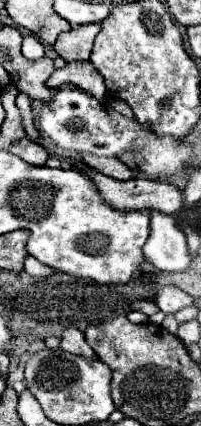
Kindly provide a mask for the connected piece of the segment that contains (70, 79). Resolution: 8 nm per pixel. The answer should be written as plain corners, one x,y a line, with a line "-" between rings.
71,62
65,68
55,70
47,80
47,86
59,88
61,84
75,84
77,88
85,90
87,94
95,96
101,102
107,98
103,78
97,74
97,68
91,62

